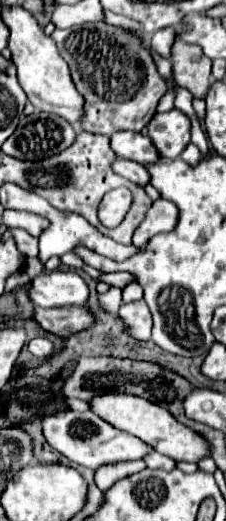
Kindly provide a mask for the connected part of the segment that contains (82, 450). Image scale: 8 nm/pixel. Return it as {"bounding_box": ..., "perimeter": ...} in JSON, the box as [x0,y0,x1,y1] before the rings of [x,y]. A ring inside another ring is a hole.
{"bounding_box":[40,411,150,469],"perimeter":[[[58,411],[52,415],[46,415],[40,419],[42,433],[46,443],[56,449],[60,455],[68,457],[72,463],[96,469],[106,463],[118,463],[118,461],[130,461],[130,459],[142,459],[150,447],[142,443],[134,435],[126,435],[124,431],[118,431],[116,427],[110,427],[110,423],[98,419],[94,413],[78,413],[78,411]]]}

